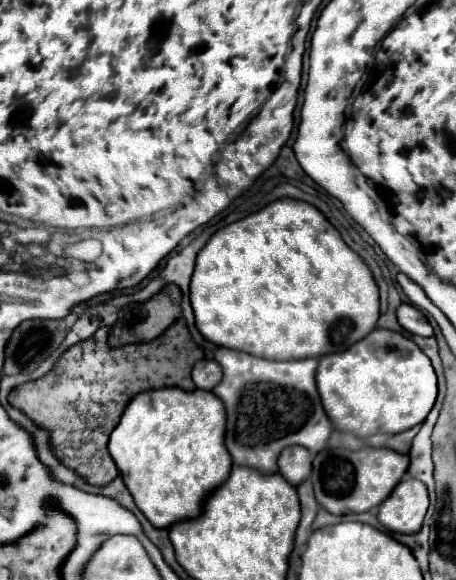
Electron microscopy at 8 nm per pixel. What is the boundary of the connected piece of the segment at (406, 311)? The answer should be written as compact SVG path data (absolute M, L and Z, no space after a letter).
M399 305L397 321L405 331L409 331L413 335L421 335L421 337L433 335L433 327L425 319L425 315L421 311L417 311L413 305Z

